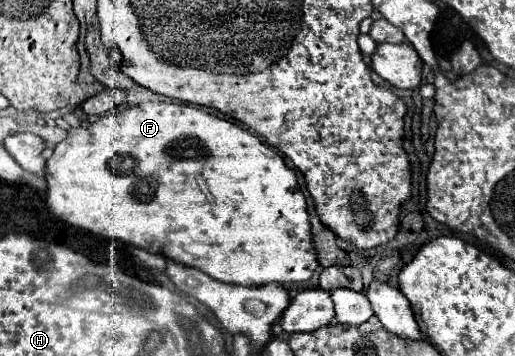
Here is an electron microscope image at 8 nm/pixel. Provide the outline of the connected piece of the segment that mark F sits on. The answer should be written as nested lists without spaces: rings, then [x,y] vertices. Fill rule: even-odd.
[[[144,101],[140,105],[124,109],[120,113],[102,117],[88,127],[70,129],[68,137],[54,147],[52,157],[46,161],[46,181],[48,181],[48,191],[46,191],[48,207],[52,209],[52,213],[56,217],[64,219],[66,223],[92,231],[104,238],[124,241],[132,247],[140,247],[150,253],[158,253],[166,259],[182,263],[186,267],[196,267],[202,273],[214,277],[216,281],[222,281],[228,285],[300,283],[300,281],[308,281],[312,277],[314,269],[318,267],[318,253],[316,253],[316,247],[312,241],[310,215],[306,211],[304,193],[298,189],[296,173],[284,163],[280,153],[276,153],[272,147],[262,143],[256,135],[248,133],[246,129],[242,129],[240,125],[236,125],[232,121],[226,121],[222,117],[216,117],[216,115],[206,113],[192,105]]]

